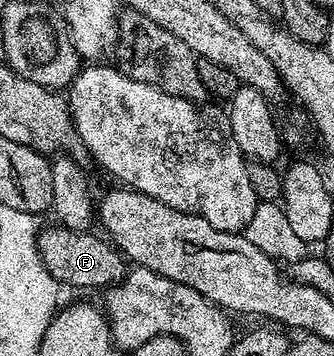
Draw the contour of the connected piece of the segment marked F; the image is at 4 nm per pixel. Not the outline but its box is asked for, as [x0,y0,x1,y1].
[36,225,125,289]

